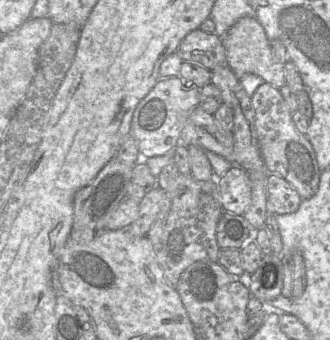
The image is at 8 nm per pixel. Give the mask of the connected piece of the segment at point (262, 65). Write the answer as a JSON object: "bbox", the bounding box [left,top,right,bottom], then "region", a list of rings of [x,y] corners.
{"bbox":[222,16,287,89],"region":[[[246,16],[238,19],[222,37],[222,42],[226,51],[227,64],[238,78],[253,73],[278,89],[287,83],[284,64],[275,62],[270,40],[263,26],[255,18]]]}

